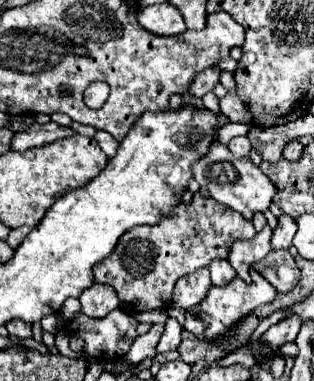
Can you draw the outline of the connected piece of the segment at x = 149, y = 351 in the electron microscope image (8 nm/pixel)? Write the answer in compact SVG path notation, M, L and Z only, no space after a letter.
M153 324L147 334L137 336L137 340L133 342L133 346L131 346L129 354L125 356L125 360L129 364L137 364L137 362L141 362L145 358L153 358L157 354L155 346L157 346L161 334L163 334L163 324Z

